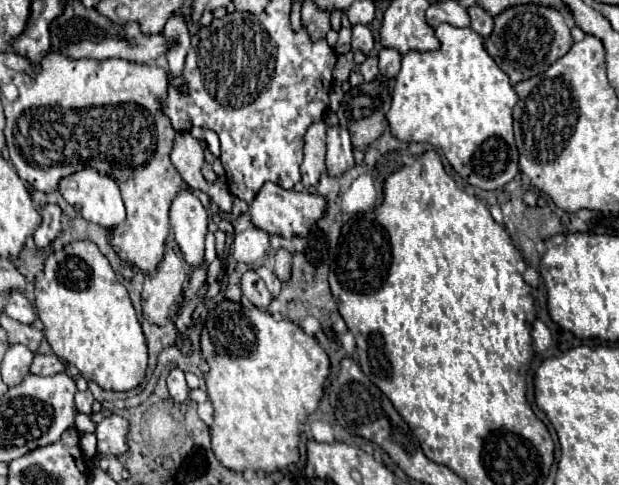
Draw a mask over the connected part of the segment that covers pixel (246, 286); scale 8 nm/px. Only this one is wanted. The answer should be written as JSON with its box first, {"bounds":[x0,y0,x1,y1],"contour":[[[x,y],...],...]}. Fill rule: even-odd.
{"bounds":[241,270,273,310],"contour":[[[249,270],[243,274],[241,278],[241,288],[243,288],[243,296],[253,304],[257,306],[259,310],[267,310],[267,306],[271,304],[273,296],[271,292],[267,290],[265,282],[257,276],[255,270]]]}

